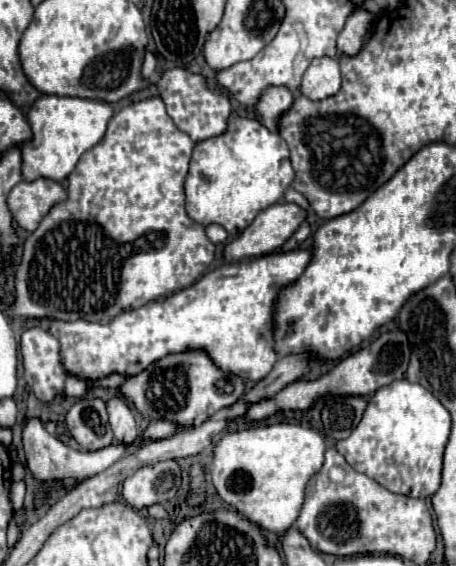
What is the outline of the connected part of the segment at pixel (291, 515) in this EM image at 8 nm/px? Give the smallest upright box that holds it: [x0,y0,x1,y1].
[211,424,327,538]

